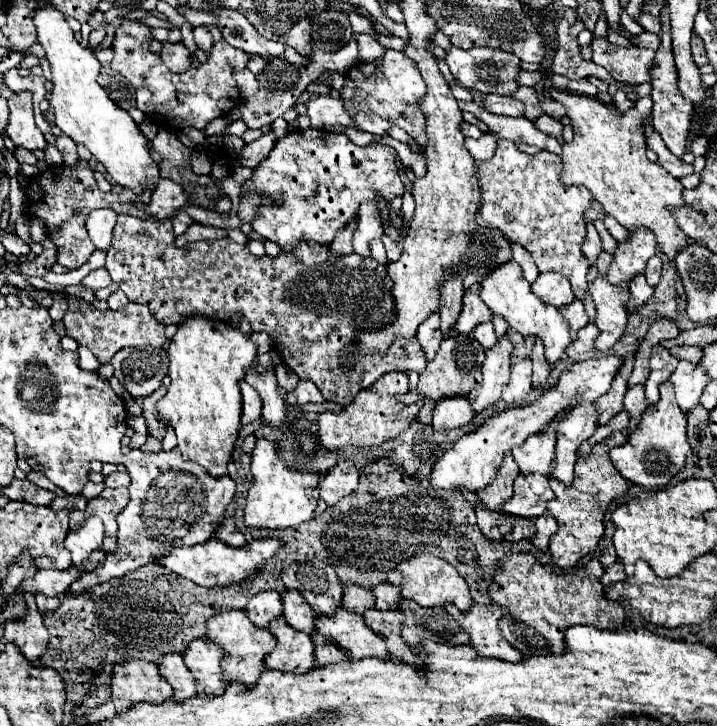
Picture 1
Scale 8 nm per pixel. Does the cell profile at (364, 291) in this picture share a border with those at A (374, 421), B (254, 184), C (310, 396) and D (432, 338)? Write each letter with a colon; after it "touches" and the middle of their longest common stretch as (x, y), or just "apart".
A: touches (375, 382)
B: touches (306, 241)
C: touches (317, 387)
D: touches (422, 349)

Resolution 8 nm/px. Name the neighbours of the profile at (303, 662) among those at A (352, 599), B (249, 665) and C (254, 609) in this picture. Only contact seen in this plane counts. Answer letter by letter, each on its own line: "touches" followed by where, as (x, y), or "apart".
A: apart
B: touches (273, 646)
C: touches (272, 620)

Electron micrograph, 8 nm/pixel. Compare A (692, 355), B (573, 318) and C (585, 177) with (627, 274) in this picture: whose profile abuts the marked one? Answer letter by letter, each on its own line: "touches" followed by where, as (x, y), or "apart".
A: apart
B: apart
C: touches (652, 232)

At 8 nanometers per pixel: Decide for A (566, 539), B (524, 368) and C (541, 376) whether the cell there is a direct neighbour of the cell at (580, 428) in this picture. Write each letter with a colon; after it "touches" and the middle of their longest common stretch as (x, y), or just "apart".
A: touches (572, 477)
B: apart
C: apart

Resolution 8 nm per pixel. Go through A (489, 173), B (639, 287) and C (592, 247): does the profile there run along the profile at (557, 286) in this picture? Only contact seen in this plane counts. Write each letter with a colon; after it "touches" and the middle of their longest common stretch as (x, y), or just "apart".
A: touches (565, 277)
B: apart
C: apart

